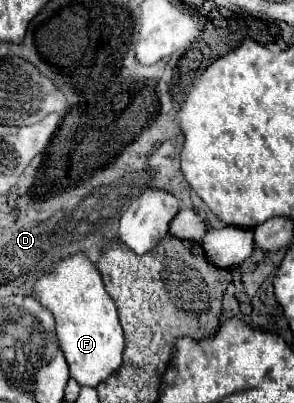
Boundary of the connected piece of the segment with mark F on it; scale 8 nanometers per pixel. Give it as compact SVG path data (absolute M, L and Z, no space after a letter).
M74 253L54 261L50 271L34 283L34 297L54 315L56 339L66 355L70 375L80 385L96 387L106 379L106 375L112 375L116 369L120 369L124 337L118 323L116 305L104 289L96 265L84 253Z

